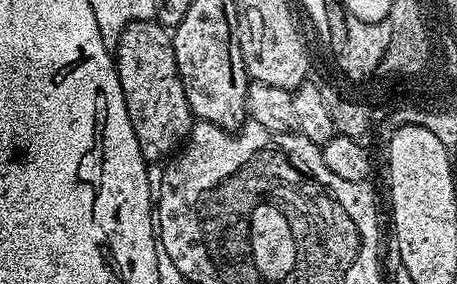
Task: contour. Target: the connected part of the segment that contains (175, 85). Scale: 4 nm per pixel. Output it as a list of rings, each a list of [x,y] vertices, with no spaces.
[[[138,19],[120,33],[113,47],[115,68],[121,81],[129,121],[133,125],[133,133],[137,133],[141,153],[144,159],[148,161],[163,158],[163,160],[166,160],[190,135],[193,126],[191,106],[189,106],[185,97],[185,89],[177,69],[177,57],[171,44],[171,37],[172,32],[162,23],[150,19]]]

